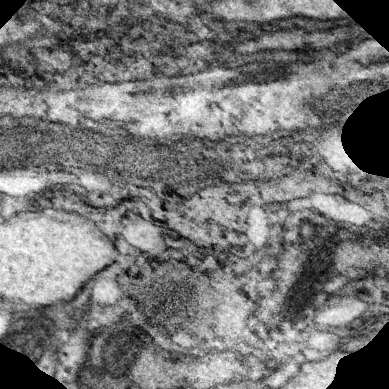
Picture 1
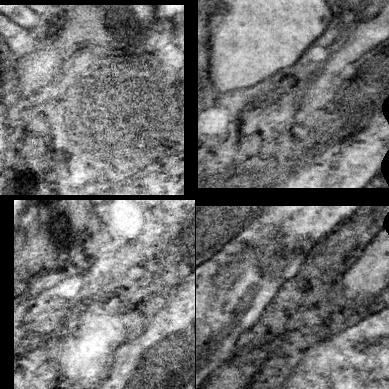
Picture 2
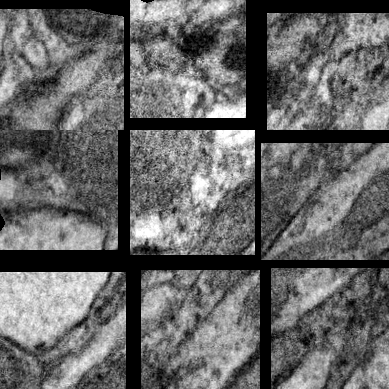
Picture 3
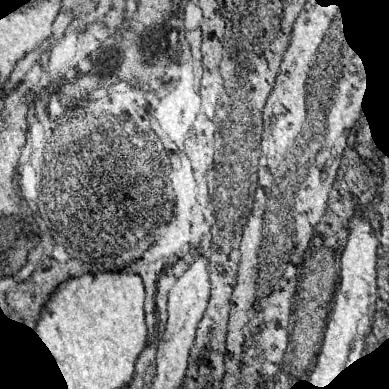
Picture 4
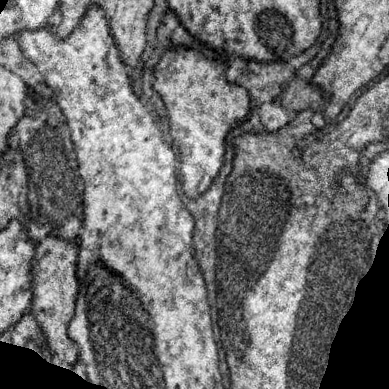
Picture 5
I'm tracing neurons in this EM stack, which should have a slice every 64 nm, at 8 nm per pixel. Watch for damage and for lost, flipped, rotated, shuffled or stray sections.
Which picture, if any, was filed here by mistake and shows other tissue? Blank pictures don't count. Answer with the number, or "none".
5

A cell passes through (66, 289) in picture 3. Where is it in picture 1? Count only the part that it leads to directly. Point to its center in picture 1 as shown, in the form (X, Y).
(31, 259)

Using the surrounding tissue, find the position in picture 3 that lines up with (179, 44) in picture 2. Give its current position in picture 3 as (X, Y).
(52, 195)

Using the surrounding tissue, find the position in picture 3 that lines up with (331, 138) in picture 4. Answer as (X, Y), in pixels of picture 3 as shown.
(354, 252)

